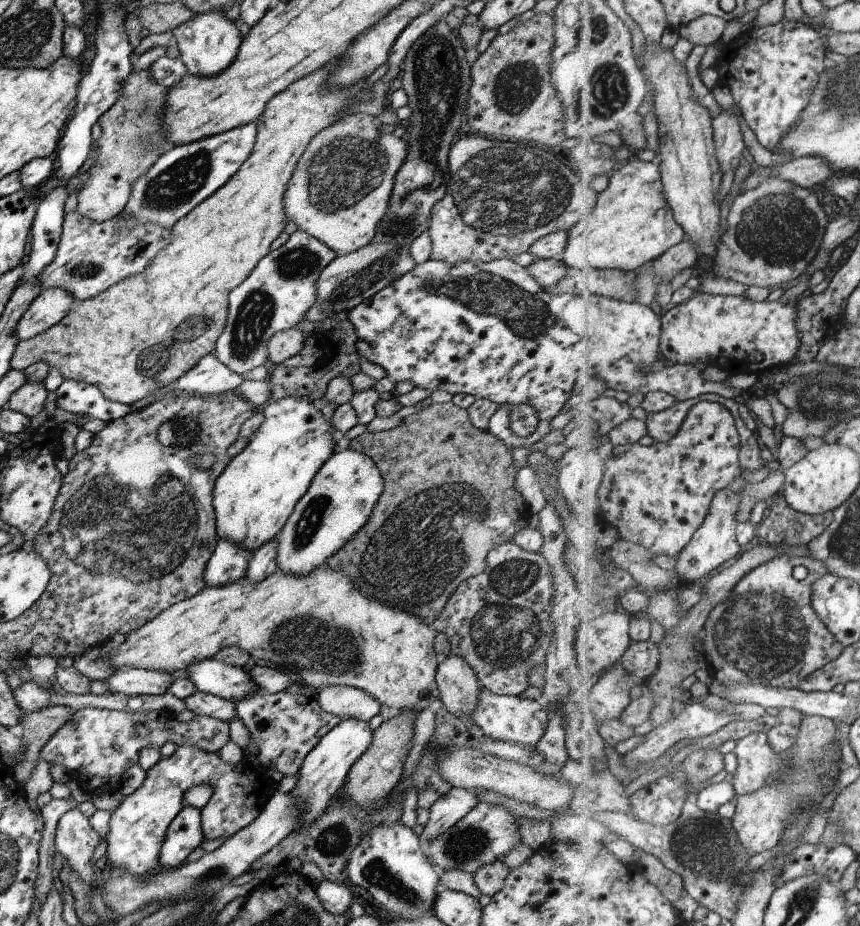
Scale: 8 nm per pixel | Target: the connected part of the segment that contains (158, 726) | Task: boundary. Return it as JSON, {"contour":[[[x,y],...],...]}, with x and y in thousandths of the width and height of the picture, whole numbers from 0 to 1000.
{"contour":[[[99,763],[86,769],[85,775],[64,789],[48,808],[47,819],[57,826],[76,827],[83,840],[87,840],[101,859],[107,860],[110,849],[122,844],[136,847],[141,836],[160,823],[164,809],[185,809],[192,801],[201,801],[207,807],[220,805],[238,812],[252,813],[266,800],[264,783],[263,780],[238,772],[227,772],[224,776],[213,780],[184,768],[143,769]]]}

